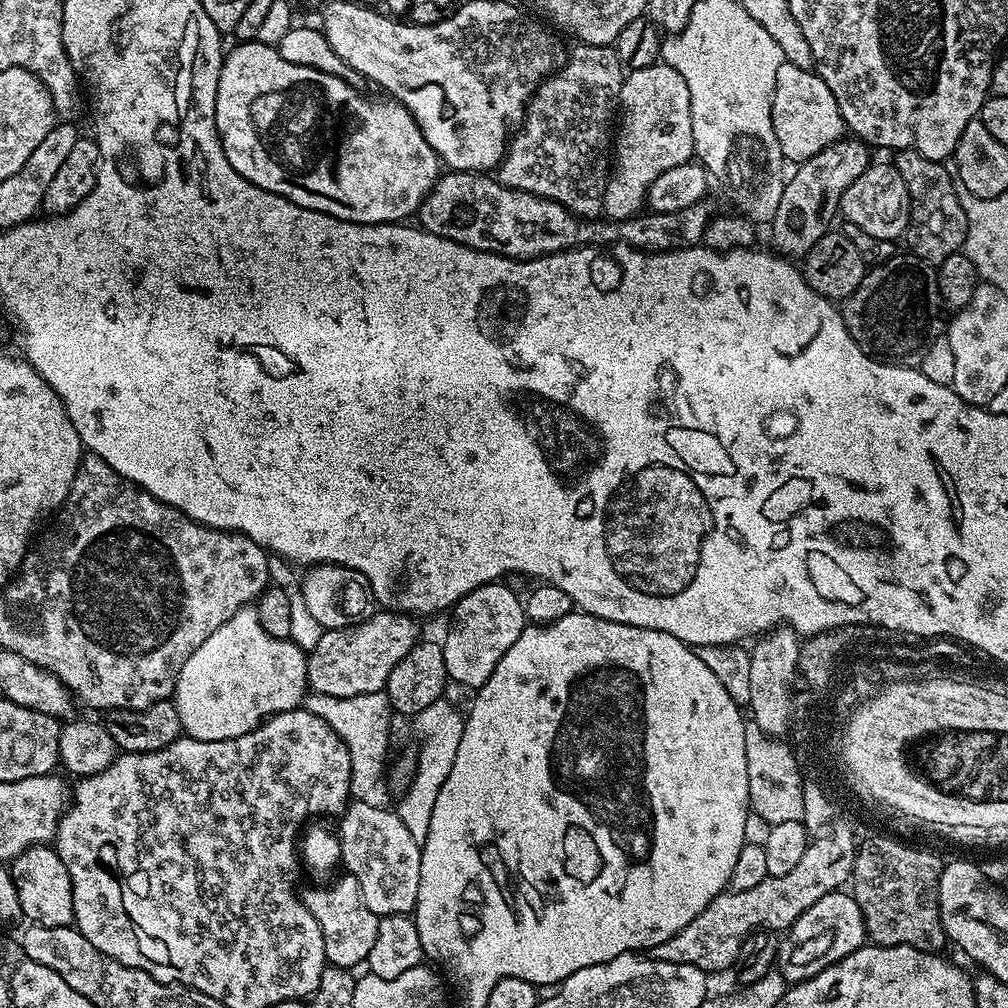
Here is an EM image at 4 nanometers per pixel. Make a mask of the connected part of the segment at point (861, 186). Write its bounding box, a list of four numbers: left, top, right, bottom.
[838,163,908,242]

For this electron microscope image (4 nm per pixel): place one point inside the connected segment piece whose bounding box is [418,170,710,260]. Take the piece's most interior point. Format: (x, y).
(469, 208)

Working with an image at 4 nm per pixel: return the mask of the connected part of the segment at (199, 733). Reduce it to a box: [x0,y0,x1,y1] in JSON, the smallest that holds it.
[174,606,308,742]

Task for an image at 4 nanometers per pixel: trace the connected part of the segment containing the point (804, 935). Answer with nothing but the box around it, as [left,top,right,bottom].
[776,890,867,985]

